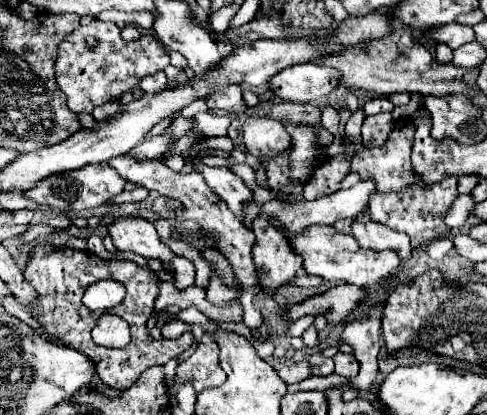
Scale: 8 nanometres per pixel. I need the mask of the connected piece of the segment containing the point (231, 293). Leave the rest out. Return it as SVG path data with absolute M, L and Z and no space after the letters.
M213 271L211 273L211 281L209 281L209 287L207 287L207 299L215 305L225 305L229 303L231 299L239 299L239 293L237 289L231 289L231 287L225 287L221 277Z

